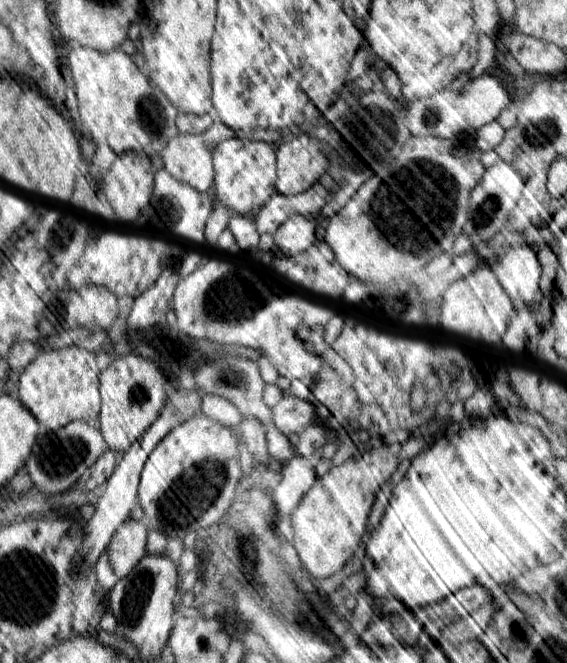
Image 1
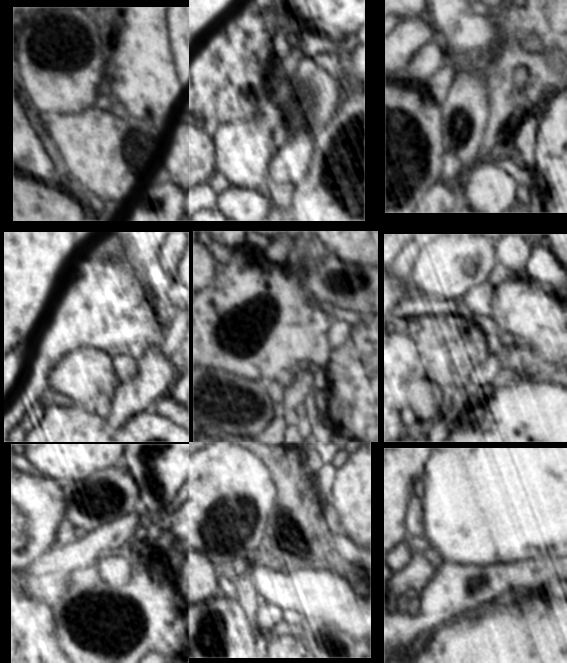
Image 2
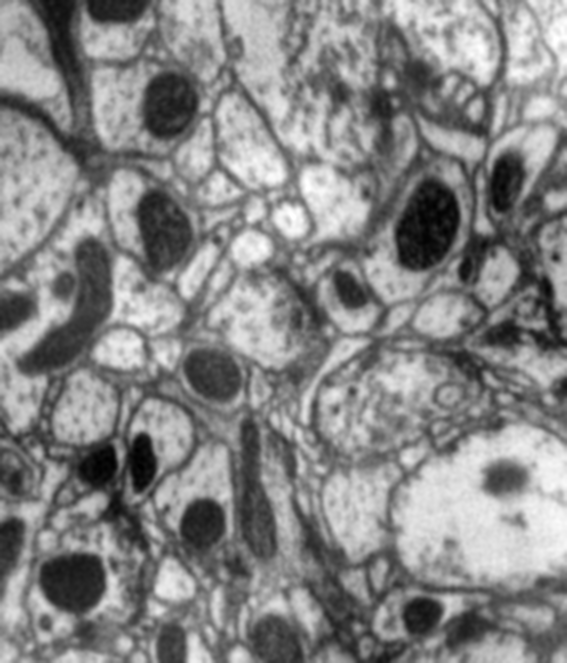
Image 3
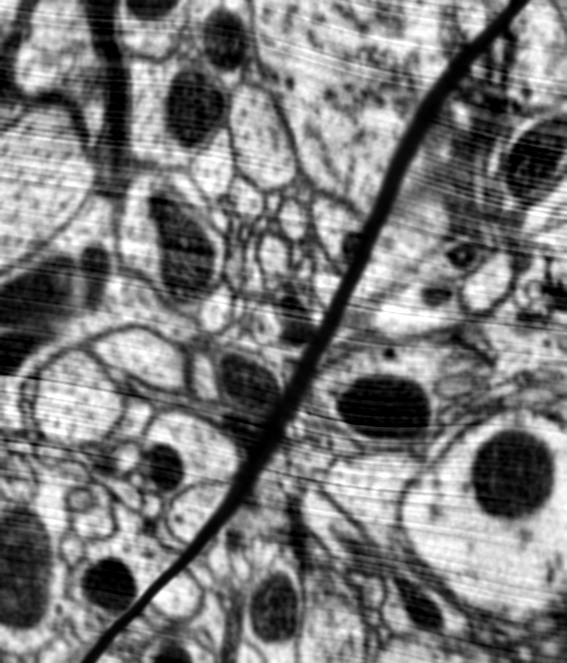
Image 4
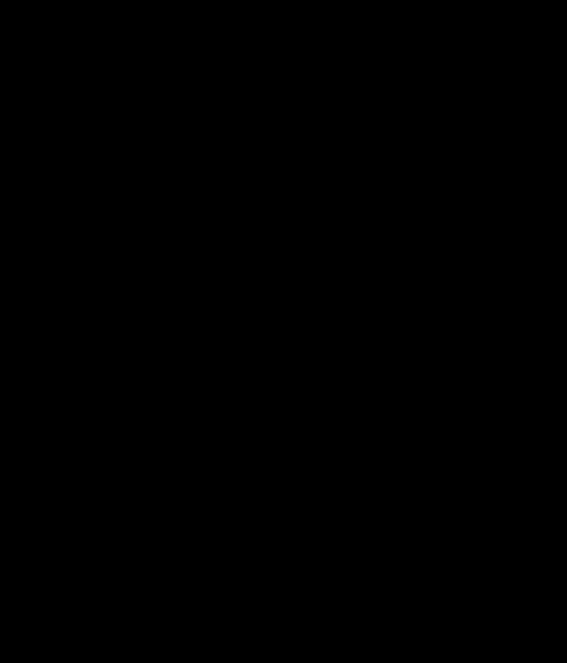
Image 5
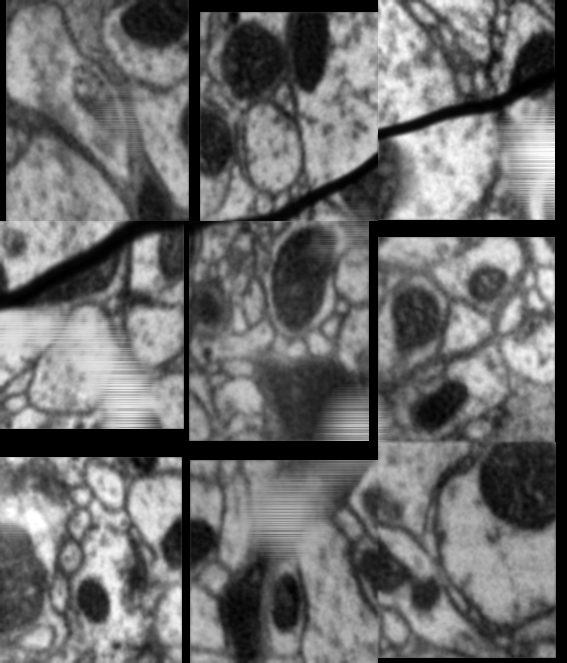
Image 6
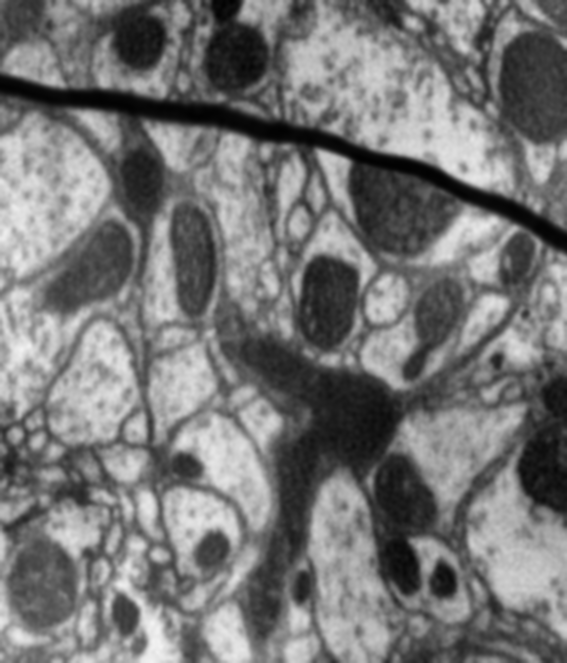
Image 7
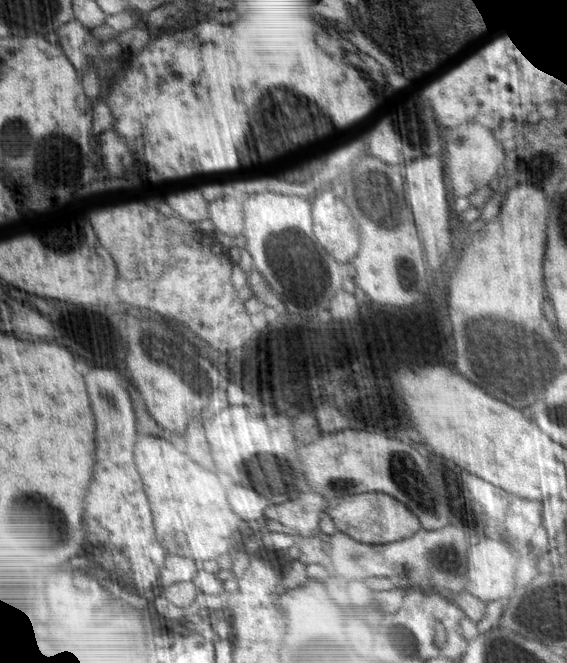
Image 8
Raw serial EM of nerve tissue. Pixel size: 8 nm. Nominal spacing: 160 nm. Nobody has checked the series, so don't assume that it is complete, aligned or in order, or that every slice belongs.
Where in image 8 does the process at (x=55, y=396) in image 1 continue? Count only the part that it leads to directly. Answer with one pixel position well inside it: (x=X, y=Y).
(x=194, y=520)

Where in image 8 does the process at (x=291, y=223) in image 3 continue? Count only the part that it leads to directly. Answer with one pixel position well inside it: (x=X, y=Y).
(x=191, y=205)

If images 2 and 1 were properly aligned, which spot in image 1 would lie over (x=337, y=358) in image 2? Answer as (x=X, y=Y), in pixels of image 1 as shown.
(x=347, y=331)

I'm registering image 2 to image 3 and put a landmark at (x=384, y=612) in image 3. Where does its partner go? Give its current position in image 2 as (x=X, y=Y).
(x=439, y=580)

